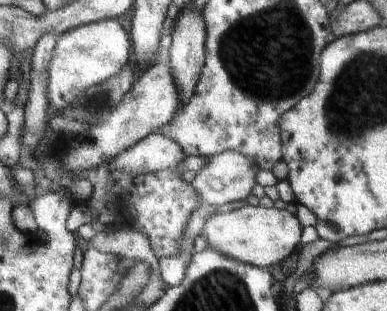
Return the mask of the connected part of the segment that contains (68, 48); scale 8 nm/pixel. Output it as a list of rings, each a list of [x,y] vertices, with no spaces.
[[[106,19],[70,30],[58,40],[48,80],[48,100],[50,110],[64,112],[76,98],[86,90],[103,85],[116,74],[120,74],[130,62],[130,50],[135,48],[133,35],[116,19]]]

